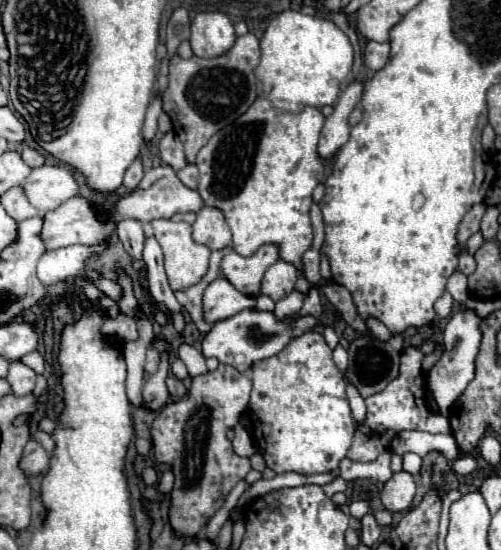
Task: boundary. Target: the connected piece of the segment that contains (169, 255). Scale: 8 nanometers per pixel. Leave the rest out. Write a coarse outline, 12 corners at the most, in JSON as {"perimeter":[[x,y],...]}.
{"perimeter":[[156,219],[164,269],[174,291],[196,285],[210,249],[192,225]]}

